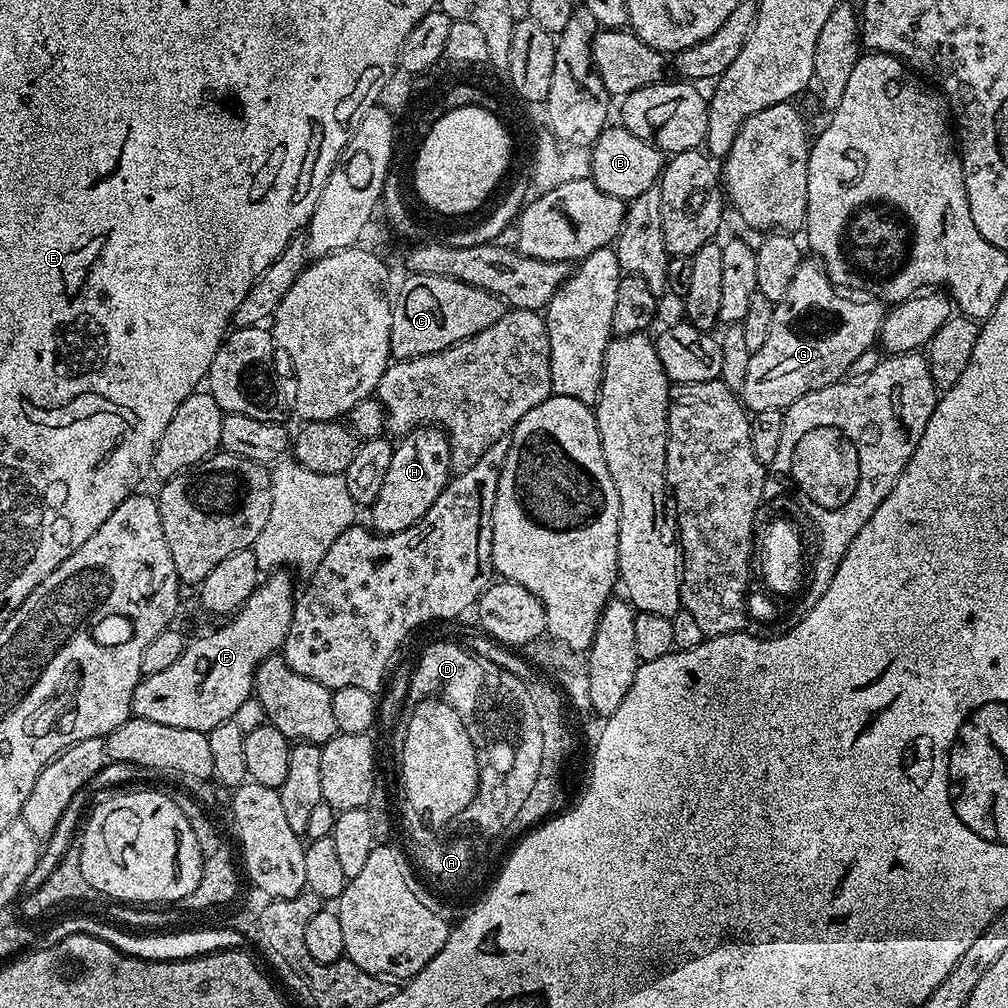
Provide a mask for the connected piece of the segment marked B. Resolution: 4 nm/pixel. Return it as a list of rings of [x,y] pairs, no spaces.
[[[622,126],[612,127],[605,127],[600,137],[591,145],[590,179],[596,183],[598,190],[627,202],[638,198],[638,194],[646,194],[646,190],[657,187],[660,174],[664,170],[666,156],[650,142],[642,138],[634,138],[630,130]]]

